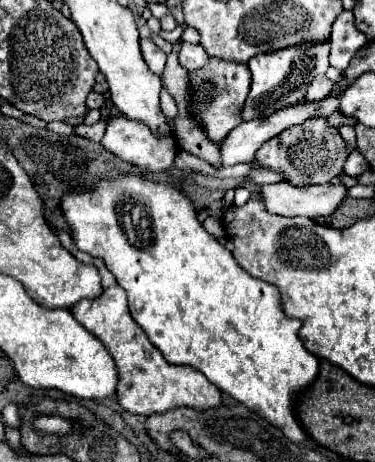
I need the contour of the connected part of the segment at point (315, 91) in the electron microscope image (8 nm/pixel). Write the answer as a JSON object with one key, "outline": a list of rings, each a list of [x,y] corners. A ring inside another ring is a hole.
{"outline":[[[319,76],[319,78],[315,78],[311,84],[309,84],[309,88],[307,88],[307,94],[305,94],[305,100],[323,100],[329,92],[331,92],[331,86],[333,86],[333,82],[327,78],[327,76]]]}

